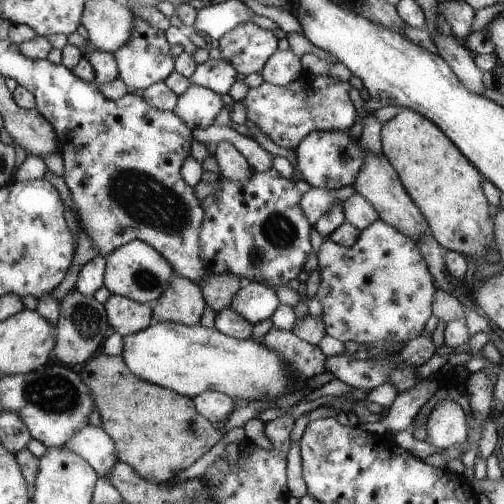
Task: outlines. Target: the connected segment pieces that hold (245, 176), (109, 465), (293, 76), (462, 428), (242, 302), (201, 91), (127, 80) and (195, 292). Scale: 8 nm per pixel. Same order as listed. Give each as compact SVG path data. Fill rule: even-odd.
M220 141L216 150L216 160L218 161L219 174L222 179L246 183L254 174L247 164L246 158L227 141Z
M89 423L78 428L64 446L88 461L100 478L104 477L118 462L113 438L101 427Z
M290 49L278 50L259 72L266 83L284 87L304 74L301 58Z
M452 400L438 403L428 416L425 430L425 441L438 450L459 446L464 443L469 434L466 424L466 414L462 408Z
M246 282L244 287L236 292L230 307L235 312L238 312L239 316L244 317L246 321L249 321L252 325L256 325L269 317L275 318L276 311L280 304L276 290L272 288L268 289L259 283Z
M191 84L186 93L178 98L173 112L194 130L212 127L222 108L224 102L220 95L212 89Z
M135 18L135 32L133 38L127 43L126 47L121 47L113 56L117 60L118 78L129 89L145 90L152 84L163 82L175 70L175 58L170 55L171 45L165 38L165 32L154 29L153 25L141 19Z
M174 276L163 296L150 304L158 322L198 325L207 310L201 287L185 277Z

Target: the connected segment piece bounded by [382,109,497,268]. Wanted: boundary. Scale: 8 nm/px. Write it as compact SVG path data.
M412 109L402 110L392 120L384 122L382 128L382 154L392 164L401 178L401 184L405 186L406 193L412 198L414 204L425 216L426 223L433 238L447 252L455 251L464 256L471 256L477 263L477 268L482 263L491 263L484 260L488 248L493 246L494 226L490 218L489 203L484 196L480 182L480 174L476 168L454 147L454 144L446 137L440 128L437 128L428 117L424 117Z

